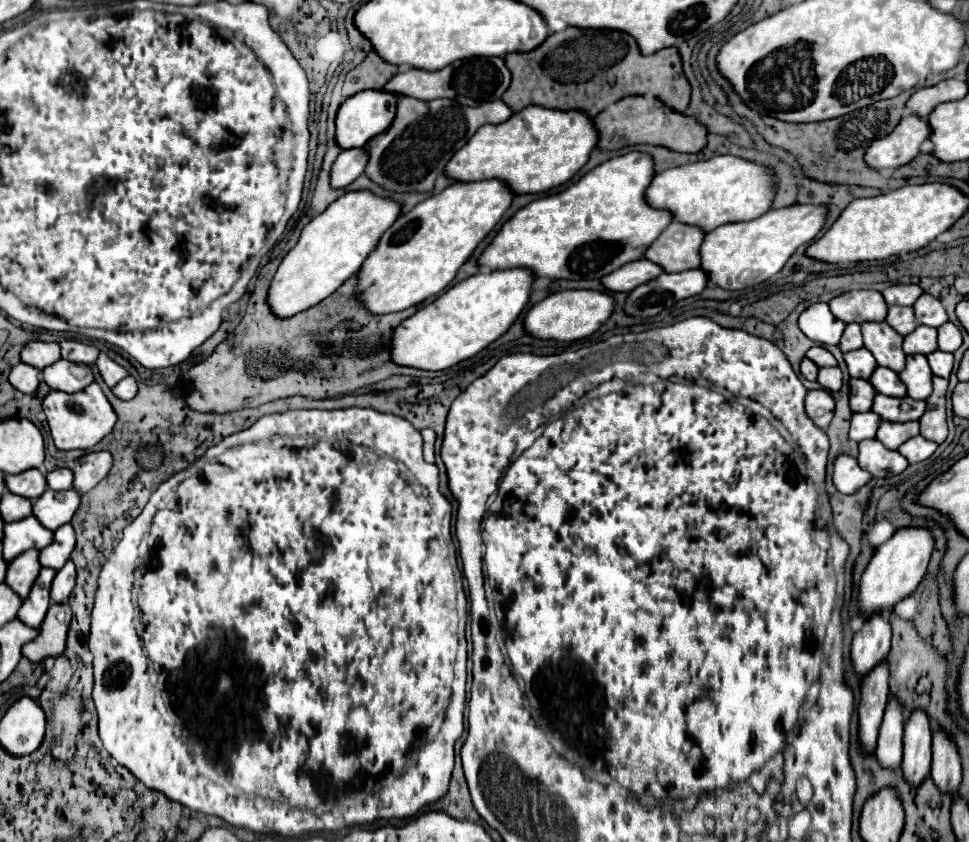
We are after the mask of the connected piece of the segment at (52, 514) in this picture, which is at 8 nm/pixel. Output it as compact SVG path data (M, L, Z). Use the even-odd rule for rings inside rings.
M46 488L40 498L32 502L32 516L48 530L56 530L72 520L72 514L80 506L80 496L74 490L54 492Z

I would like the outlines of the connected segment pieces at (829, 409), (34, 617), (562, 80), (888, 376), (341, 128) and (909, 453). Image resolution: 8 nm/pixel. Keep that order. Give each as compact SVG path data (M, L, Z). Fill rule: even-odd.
M810 390L806 394L806 414L808 418L822 430L828 428L832 416L834 416L834 400L826 390Z
M42 568L38 572L36 582L32 584L32 590L28 594L28 598L22 600L22 606L18 610L18 620L24 622L26 626L32 628L40 628L40 622L44 620L44 614L48 612L50 606L50 598L48 598L48 590L52 586L52 578L56 576L56 570L50 568Z
M566 28L560 30L552 36L548 36L538 48L530 52L514 52L504 58L510 74L512 74L512 84L504 92L502 102L516 114L524 106L544 106L544 108L554 108L554 110L580 110L586 116L594 118L614 102L614 76L616 76L616 100L622 100L630 94L640 94L640 96L654 96L666 106L670 106L674 112L684 112L688 102L690 102L690 84L682 76L682 62L680 54L676 48L664 48L658 50L652 56L642 56L636 40L624 32L616 30L582 30L582 28Z
M878 366L874 370L874 374L870 376L870 384L874 386L876 392L880 392L884 396L896 396L896 398L904 398L906 396L906 386L900 382L898 374L892 372L890 368Z
M364 90L364 94L354 94L352 98L344 100L338 116L336 116L336 144L342 150L348 148L362 148L368 138L384 132L396 114L396 94L384 94L384 90Z
M916 436L916 438L910 438L908 442L904 442L898 452L910 462L910 464L916 464L916 462L922 462L926 458L930 458L934 454L934 450L938 448L936 442L930 442L922 436Z

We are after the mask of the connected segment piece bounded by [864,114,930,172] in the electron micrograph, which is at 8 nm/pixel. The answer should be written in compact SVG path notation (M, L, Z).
M908 114L898 122L898 126L884 138L874 140L866 154L864 162L874 170L894 170L902 164L908 164L920 150L920 144L930 136L930 126L926 120Z

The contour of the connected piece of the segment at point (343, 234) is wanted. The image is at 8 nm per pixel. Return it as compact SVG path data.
M368 190L348 192L332 202L322 214L304 226L296 246L280 262L274 280L268 288L268 306L276 318L292 318L296 312L308 310L316 302L324 300L350 276L354 276L364 258L368 258L372 246L380 240L380 234L392 226L398 218L400 206L390 198L374 196Z

